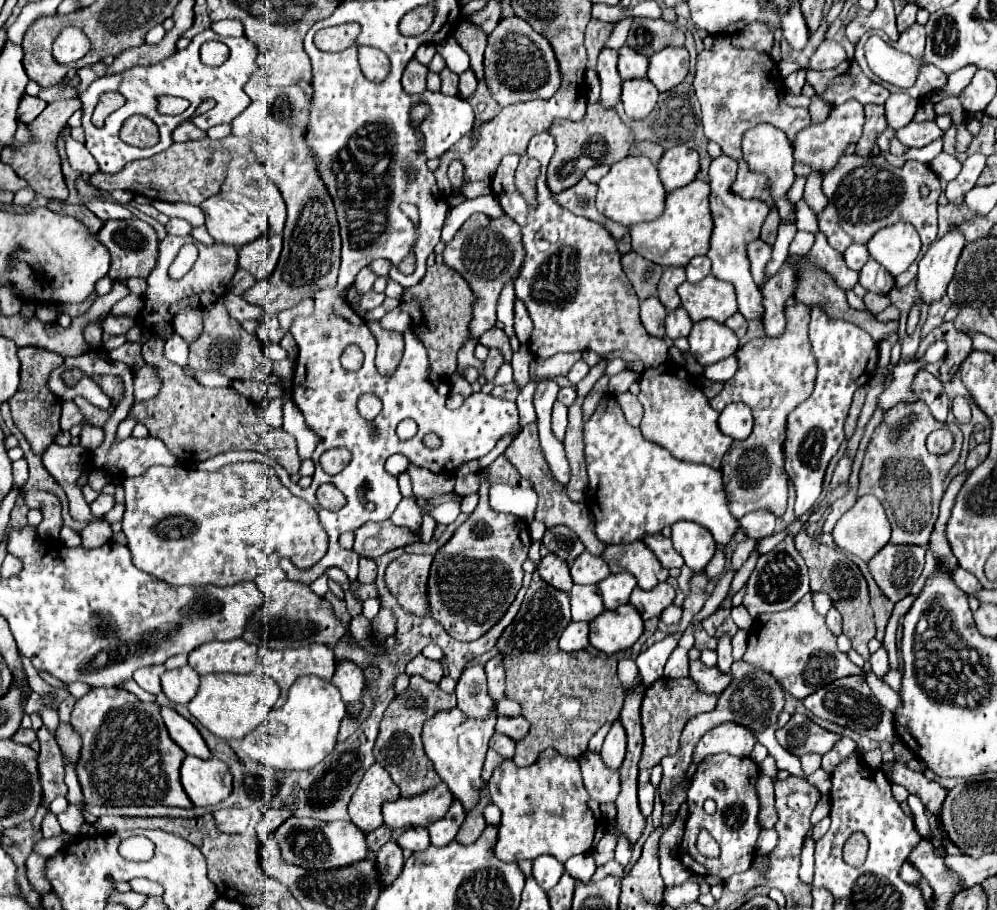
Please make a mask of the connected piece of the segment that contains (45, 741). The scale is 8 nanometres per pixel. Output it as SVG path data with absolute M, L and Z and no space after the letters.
M32 715L32 729L38 735L40 741L40 757L38 757L38 769L40 769L40 781L46 789L46 797L42 799L42 807L48 809L54 797L68 795L68 787L64 783L64 763L60 747L54 739L54 735L44 727L40 715Z

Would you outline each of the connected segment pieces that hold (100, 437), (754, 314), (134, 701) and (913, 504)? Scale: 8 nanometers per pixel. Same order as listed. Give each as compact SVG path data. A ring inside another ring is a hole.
M86 425L86 427L82 429L82 435L80 435L80 445L82 445L88 453L96 451L96 449L102 445L102 441L104 441L104 431L102 431L100 427Z
M716 157L710 165L710 185L712 185L712 197L710 197L710 209L714 217L714 231L712 231L712 243L708 251L708 259L712 261L712 275L718 279L726 279L736 287L738 295L738 309L744 315L746 321L762 323L762 293L756 287L752 273L750 273L750 261L748 261L748 241L754 241L760 237L760 229L764 219L770 215L770 211L776 207L774 203L768 205L766 201L754 201L736 197L732 193L732 181L736 181L736 169L738 161L732 161L732 157Z
M118 687L110 689L90 689L82 699L76 701L72 709L72 727L80 733L82 749L76 763L76 773L84 791L82 805L70 805L66 813L58 815L58 823L70 835L78 835L80 825L84 823L82 811L86 805L170 805L170 807L194 807L190 797L180 785L180 765L186 753L168 737L166 725L160 717L158 703L142 703L134 693L128 693Z
M914 401L914 403L898 403L894 405L890 411L884 413L884 419L882 423L876 427L870 443L868 443L868 449L866 449L866 455L868 459L864 461L864 467L860 471L860 489L858 489L858 495L876 495L880 499L880 503L884 505L886 509L886 515L892 523L892 539L890 543L910 543L910 545L928 545L928 539L930 539L930 533L934 529L934 523L938 519L938 505L940 505L940 499L942 499L942 479L946 477L948 469L956 463L958 455L960 455L960 447L962 447L962 431L958 429L956 423L940 423L932 417L928 405L924 401ZM908 413L916 413L918 419L914 423L908 421ZM898 423L904 423L906 425L906 433L896 441L892 443L890 441L890 427L898 425ZM946 427L952 435L954 435L954 445L948 453L944 455L934 455L926 449L926 437L930 431L934 429L942 429ZM890 449L896 449L896 477L894 481L890 483L886 479L886 461L892 459L892 451Z

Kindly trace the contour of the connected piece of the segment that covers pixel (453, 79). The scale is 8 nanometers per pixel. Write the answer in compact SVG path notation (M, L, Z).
M442 69L440 73L440 79L442 79L442 93L444 95L458 95L458 75L452 73L450 69Z

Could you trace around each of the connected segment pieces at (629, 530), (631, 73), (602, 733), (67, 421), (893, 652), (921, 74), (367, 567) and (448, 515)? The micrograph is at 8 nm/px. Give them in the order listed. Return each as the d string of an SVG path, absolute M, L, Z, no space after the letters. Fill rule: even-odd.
M614 395L600 399L594 415L584 423L582 435L590 477L586 505L596 519L596 535L606 545L640 541L676 521L700 523L720 545L728 545L738 533L740 523L728 509L722 473L708 465L678 461L664 447L646 441L638 427L626 423Z
M624 45L622 49L618 49L618 73L624 81L644 79L648 73L648 59Z
M604 723L598 731L596 731L596 735L590 739L590 745L588 745L588 751L596 751L596 753L600 753L602 748L602 741L604 741L604 737L606 737L606 733L608 733L608 729L612 727L612 723Z
M68 401L68 403L62 403L62 411L60 417L60 427L61 429L66 429L66 427L71 427L74 424L80 424L82 422L82 413L79 408Z
M894 607L892 611L892 617L886 625L886 637L884 637L884 647L888 651L888 657L890 657L890 669L898 669L898 649L896 649L896 627L898 627L898 621L900 621L900 615L904 615L906 609L900 613L900 609Z
M922 63L918 67L918 79L912 87L908 89L902 89L904 93L912 95L914 99L926 99L930 93L938 91L938 89L944 89L948 83L948 77L942 69L936 69L936 65L928 65L928 63Z
M360 559L360 571L358 571L358 581L360 583L372 583L376 577L376 563L372 559Z
M444 503L438 509L428 507L428 513L436 519L438 525L450 525L450 523L456 521L456 517L460 513L460 505L458 503Z

